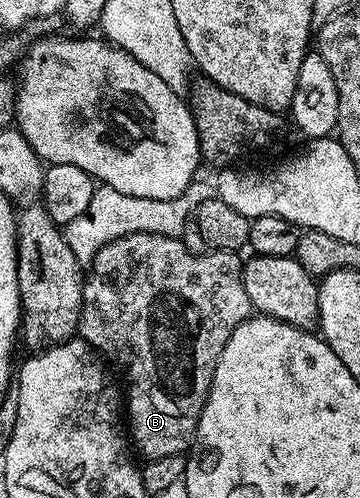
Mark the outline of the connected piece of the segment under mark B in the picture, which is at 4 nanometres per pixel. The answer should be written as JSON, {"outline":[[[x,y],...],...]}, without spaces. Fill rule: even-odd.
{"outline":[[[131,230],[129,233],[122,233],[118,238],[106,243],[100,249],[94,257],[94,262],[89,268],[82,285],[82,315],[78,319],[78,331],[81,338],[85,339],[99,355],[105,357],[109,362],[111,359],[122,370],[122,375],[126,378],[126,387],[124,383],[124,411],[125,414],[126,411],[130,414],[130,431],[128,427],[128,435],[132,443],[132,438],[134,438],[135,444],[133,443],[133,446],[136,451],[136,446],[138,446],[139,453],[146,455],[145,458],[147,460],[168,457],[169,455],[181,455],[191,450],[194,434],[200,421],[200,413],[206,404],[214,370],[222,352],[218,331],[229,333],[235,327],[240,326],[245,319],[251,318],[252,315],[252,306],[248,293],[245,292],[245,287],[242,284],[239,268],[230,267],[229,261],[222,259],[222,255],[218,251],[212,252],[211,255],[194,256],[182,243],[184,242],[181,238],[158,236],[156,233],[150,232]]]}

